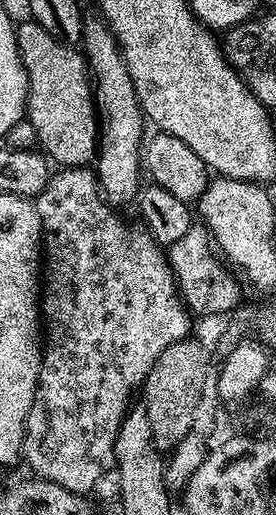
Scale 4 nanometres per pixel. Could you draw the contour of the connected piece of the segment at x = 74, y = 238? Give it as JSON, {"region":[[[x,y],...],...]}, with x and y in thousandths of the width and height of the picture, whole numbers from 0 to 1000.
{"region":[[[232,324],[192,334],[174,346],[167,363],[123,384],[123,396],[145,427],[152,454],[152,631],[167,641],[167,660],[152,670],[145,697],[145,734],[130,746],[123,783],[109,790],[109,806],[87,831],[87,868],[80,874],[83,901],[120,911],[134,928],[203,938],[210,946],[239,946],[239,953],[268,953],[308,961],[330,959],[330,950],[377,926],[391,909],[409,909],[420,885],[413,860],[428,852],[428,829],[442,829],[442,814],[482,784],[478,755],[504,757],[536,732],[536,722],[558,713],[572,689],[601,682],[638,662],[670,660],[696,639],[699,610],[652,577],[638,557],[638,536],[609,515],[598,485],[565,474],[547,452],[518,441],[460,445],[424,408],[391,396],[348,338],[319,324]]]}

